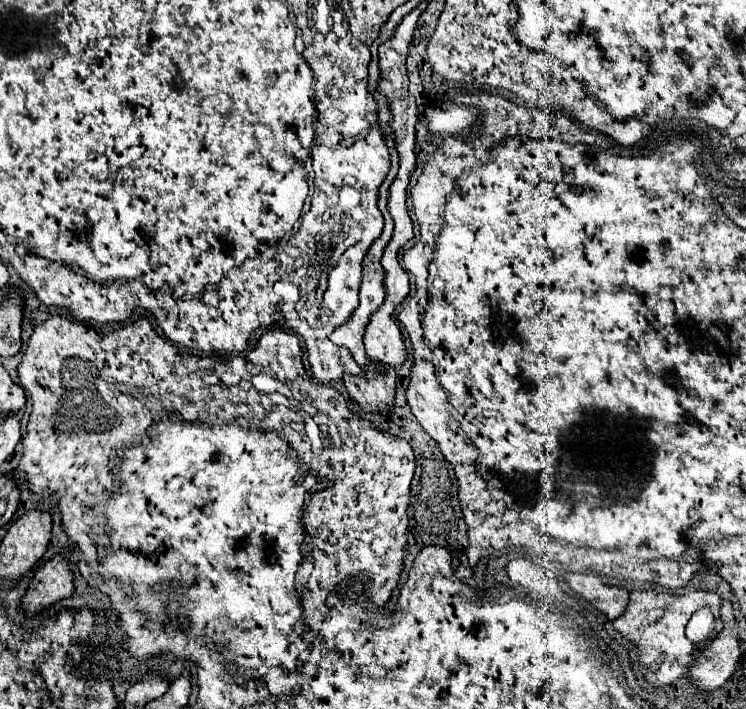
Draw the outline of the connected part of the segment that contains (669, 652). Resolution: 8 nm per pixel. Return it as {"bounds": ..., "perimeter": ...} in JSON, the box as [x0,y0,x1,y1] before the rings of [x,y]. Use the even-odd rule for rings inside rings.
{"bounds":[614,591,720,685],"perimeter":[[[632,591],[630,605],[626,613],[614,621],[614,629],[638,645],[640,673],[652,685],[668,685],[688,671],[688,665],[698,655],[698,647],[694,647],[686,639],[684,627],[692,617],[692,613],[698,611],[702,605],[708,605],[714,617],[720,619],[720,597],[712,591],[692,591],[688,595],[672,595],[660,591]]]}

